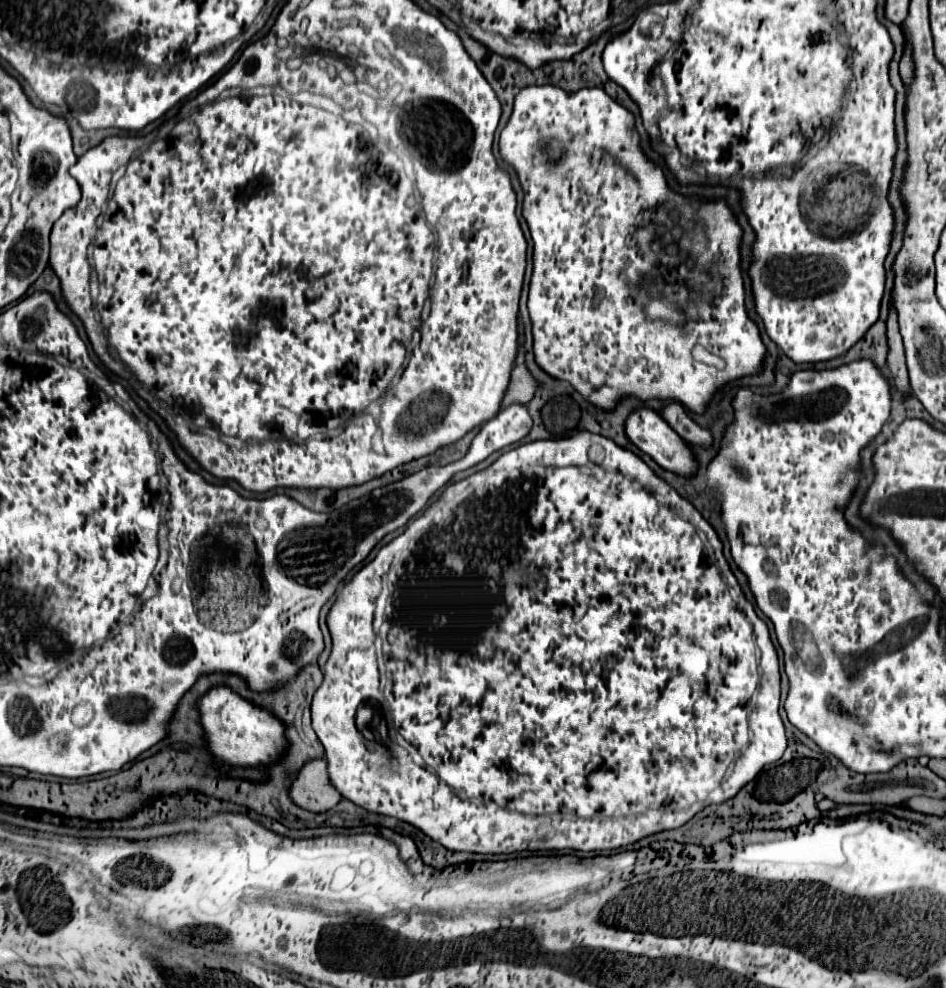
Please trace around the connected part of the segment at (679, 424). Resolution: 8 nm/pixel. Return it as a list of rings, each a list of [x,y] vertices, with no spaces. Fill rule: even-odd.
[[[669,401],[661,407],[661,413],[659,413],[683,439],[687,439],[689,443],[699,443],[699,445],[709,445],[713,439],[711,439],[711,433],[701,429],[691,417],[689,413],[685,411],[685,407],[677,401]]]

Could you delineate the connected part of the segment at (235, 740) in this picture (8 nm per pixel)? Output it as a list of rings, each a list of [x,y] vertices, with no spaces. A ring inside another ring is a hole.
[[[215,687],[211,689],[201,701],[201,723],[205,727],[211,753],[231,767],[235,765],[265,765],[271,763],[277,755],[283,753],[283,747],[287,745],[285,739],[285,727],[279,719],[275,719],[269,711],[251,705],[249,701],[235,695],[229,687]]]

